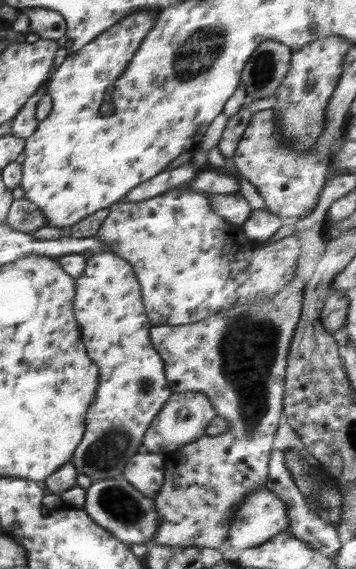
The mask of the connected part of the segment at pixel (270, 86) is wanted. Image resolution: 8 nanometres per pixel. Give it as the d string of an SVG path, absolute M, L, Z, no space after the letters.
M268 39L252 53L241 75L241 85L251 99L275 95L291 64L292 48Z

